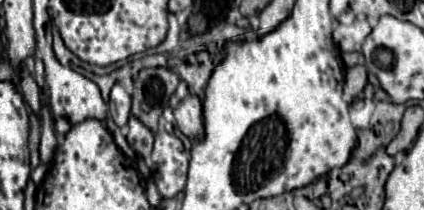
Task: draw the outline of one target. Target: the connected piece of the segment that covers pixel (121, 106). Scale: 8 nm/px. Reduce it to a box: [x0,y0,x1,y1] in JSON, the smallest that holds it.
[108,83,132,127]

